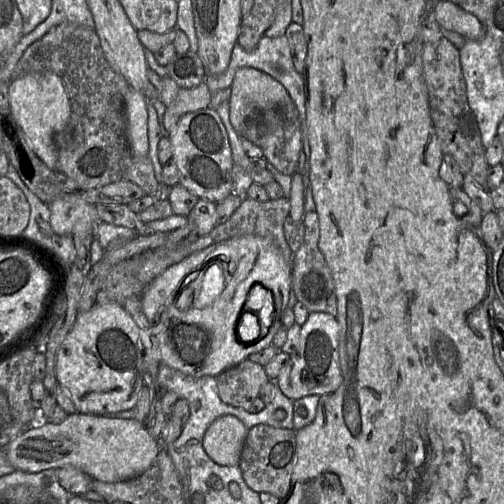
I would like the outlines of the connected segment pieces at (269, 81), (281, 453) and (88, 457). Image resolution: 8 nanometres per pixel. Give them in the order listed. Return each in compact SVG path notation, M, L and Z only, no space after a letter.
M240 68L230 91L229 118L239 137L245 121L258 111L281 110L283 114L293 114L295 104L287 90L272 76L258 69Z
M257 424L250 428L242 449L240 468L250 489L270 493L284 499L291 486L291 476L297 461L296 430Z
M76 412L68 415L60 424L39 420L27 431L12 439L5 447L5 452L9 463L15 470L38 473L50 468L72 466L87 473L93 480L115 483L138 477L147 471L160 449L160 442L150 436L144 423L134 418L111 418Z

